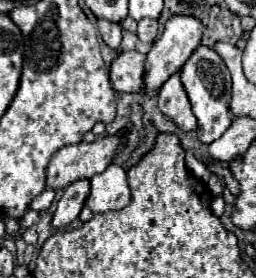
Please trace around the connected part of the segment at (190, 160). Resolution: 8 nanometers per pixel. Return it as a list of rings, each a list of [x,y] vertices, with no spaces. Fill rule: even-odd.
[[[188,151],[188,153],[186,153],[186,167],[188,167],[188,169],[190,169],[198,179],[202,179],[204,183],[206,183],[206,181],[210,179],[210,175],[212,175],[212,173],[210,173],[210,169],[208,169],[202,161],[198,161],[198,159],[194,157],[194,153],[192,153],[192,151]]]

